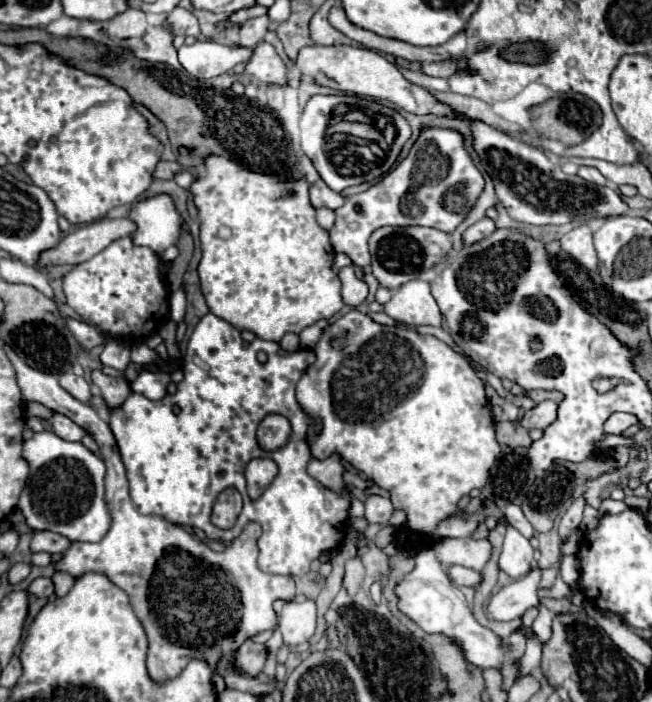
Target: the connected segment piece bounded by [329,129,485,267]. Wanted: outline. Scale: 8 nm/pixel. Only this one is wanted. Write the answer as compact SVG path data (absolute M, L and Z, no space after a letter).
M425 129L405 161L401 161L393 171L389 171L379 183L375 183L365 193L347 197L345 205L335 211L337 219L335 219L333 229L329 231L331 245L333 245L335 253L347 253L355 265L365 267L371 263L371 255L369 255L369 251L365 251L365 243L371 237L371 233L383 225L401 225L401 227L425 225L425 227L435 227L445 233L453 233L457 229L457 225L469 213L471 205L475 205L479 193L483 191L483 185L485 185L485 181L483 181L481 173L477 173L473 159L469 157L469 153L463 147L463 137L457 131Z

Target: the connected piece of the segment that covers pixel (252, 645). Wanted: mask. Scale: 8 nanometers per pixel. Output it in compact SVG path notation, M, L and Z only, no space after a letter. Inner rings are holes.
M247 641L241 645L241 649L235 655L235 665L245 675L259 675L263 665L267 661L267 647L263 643Z

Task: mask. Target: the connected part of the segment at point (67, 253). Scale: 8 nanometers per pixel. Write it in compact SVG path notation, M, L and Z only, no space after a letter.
M131 217L121 219L103 219L89 225L83 225L71 231L55 249L43 253L43 265L77 265L91 259L95 253L103 251L111 241L127 237L137 229Z

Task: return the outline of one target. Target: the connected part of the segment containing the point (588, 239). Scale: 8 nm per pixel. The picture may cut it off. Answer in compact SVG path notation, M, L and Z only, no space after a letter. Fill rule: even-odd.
M579 225L561 237L561 249L569 253L577 263L595 271L597 269L597 253L593 247L593 231L589 225Z

